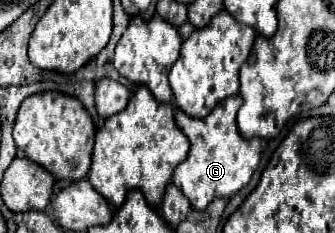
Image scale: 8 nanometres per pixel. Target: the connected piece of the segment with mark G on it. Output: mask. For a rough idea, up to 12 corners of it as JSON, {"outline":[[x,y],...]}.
{"outline":[[241,95],[205,119],[175,111],[191,141],[173,183],[203,211],[229,199],[259,165],[261,139],[243,139]]}

